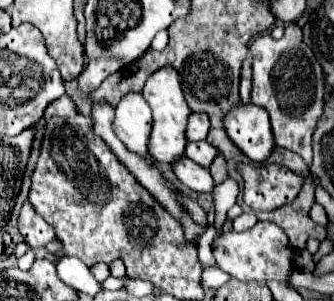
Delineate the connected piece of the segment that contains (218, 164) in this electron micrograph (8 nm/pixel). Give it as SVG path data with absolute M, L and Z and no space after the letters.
M218 154L218 156L216 156L216 160L212 162L210 172L212 172L212 178L214 178L214 182L216 182L216 184L220 184L220 182L224 182L224 180L228 178L228 168L226 168L224 158L220 158L220 154Z

